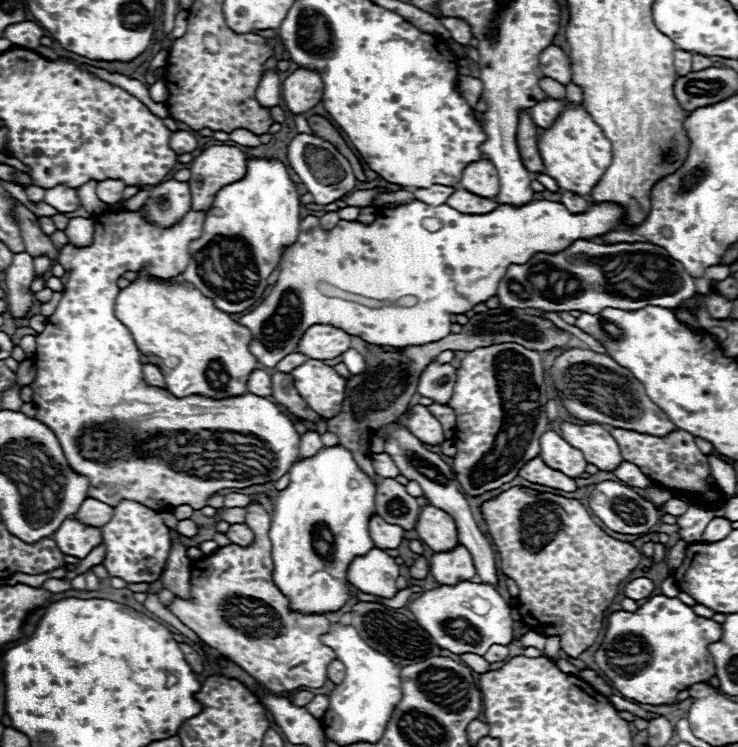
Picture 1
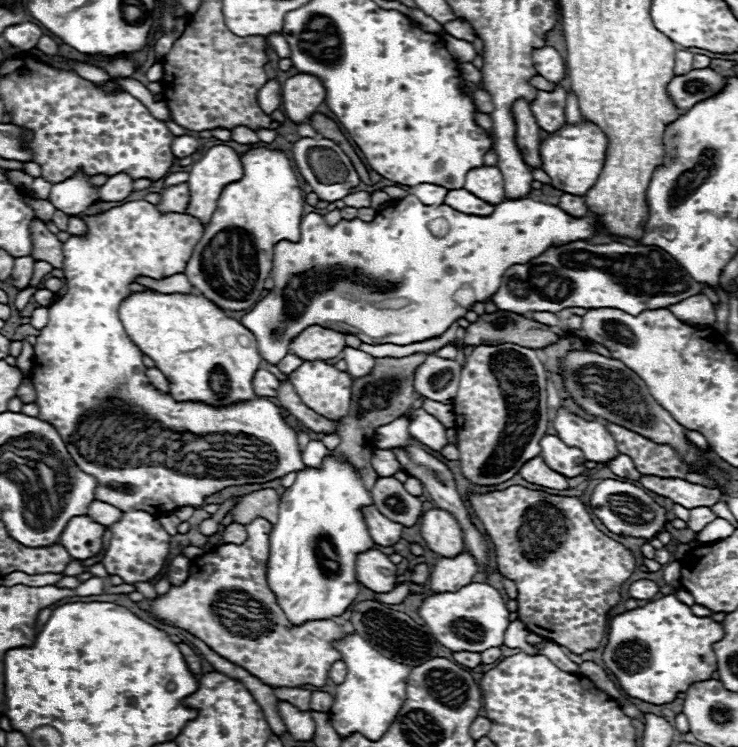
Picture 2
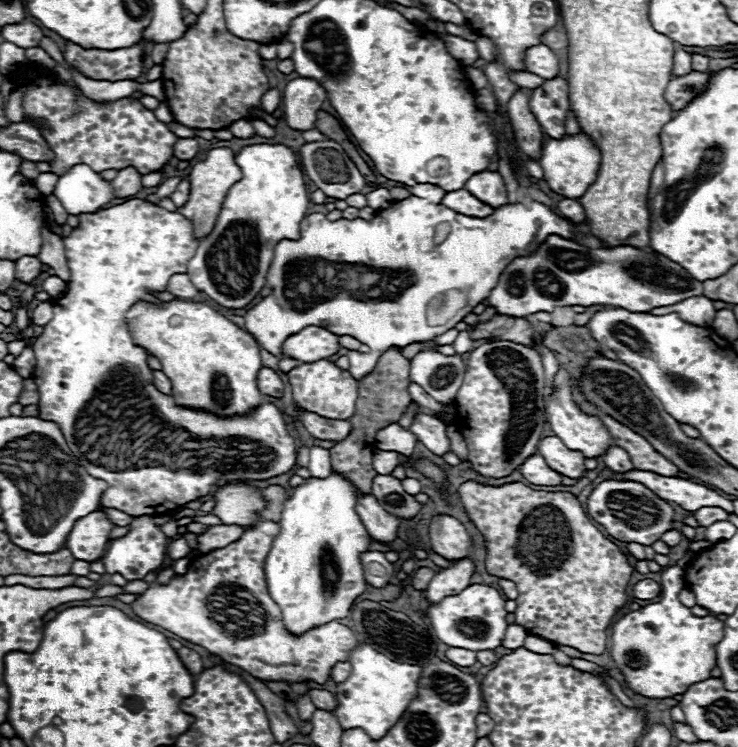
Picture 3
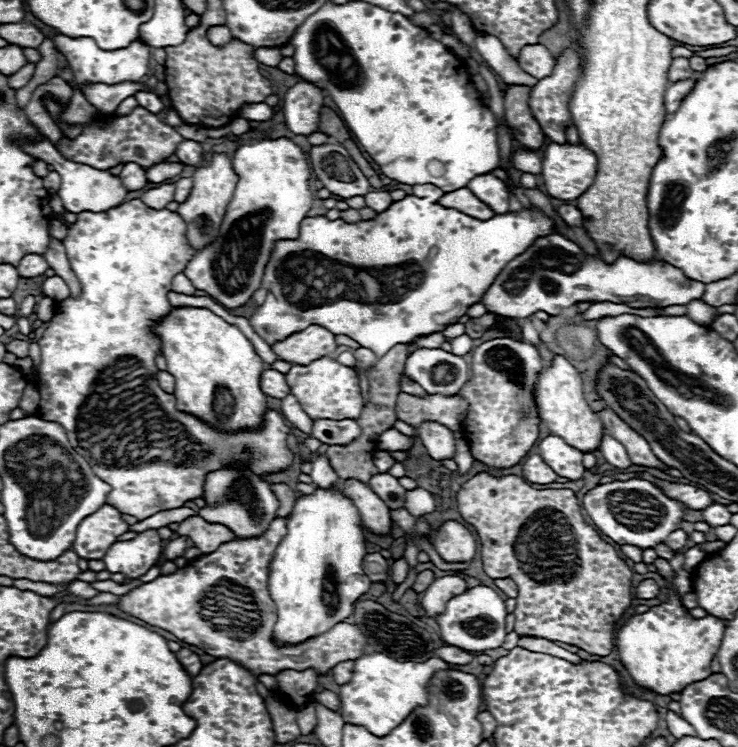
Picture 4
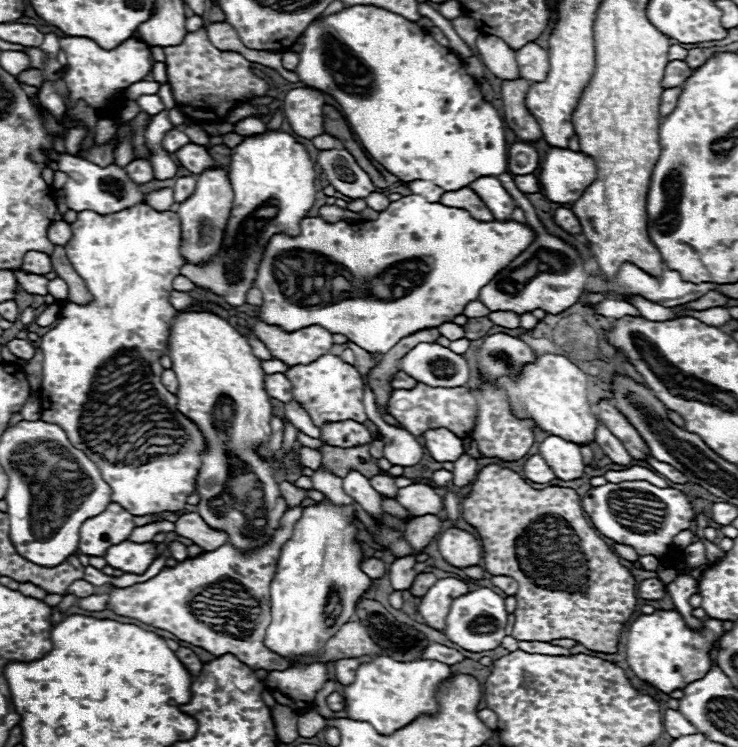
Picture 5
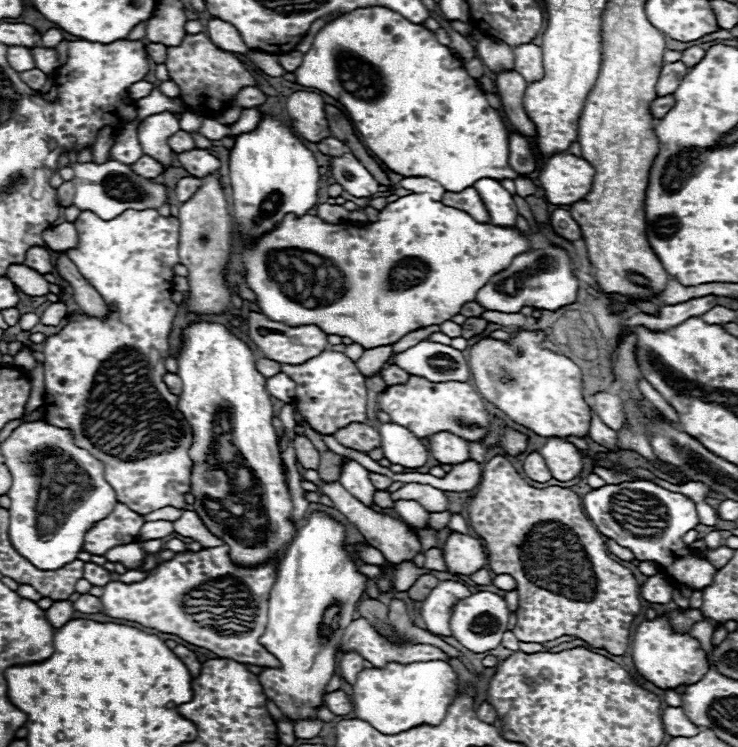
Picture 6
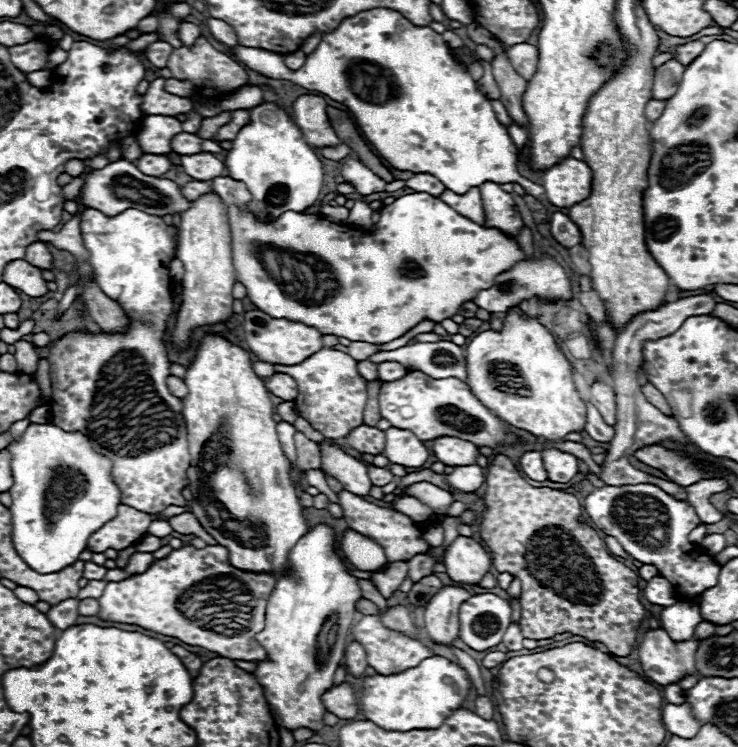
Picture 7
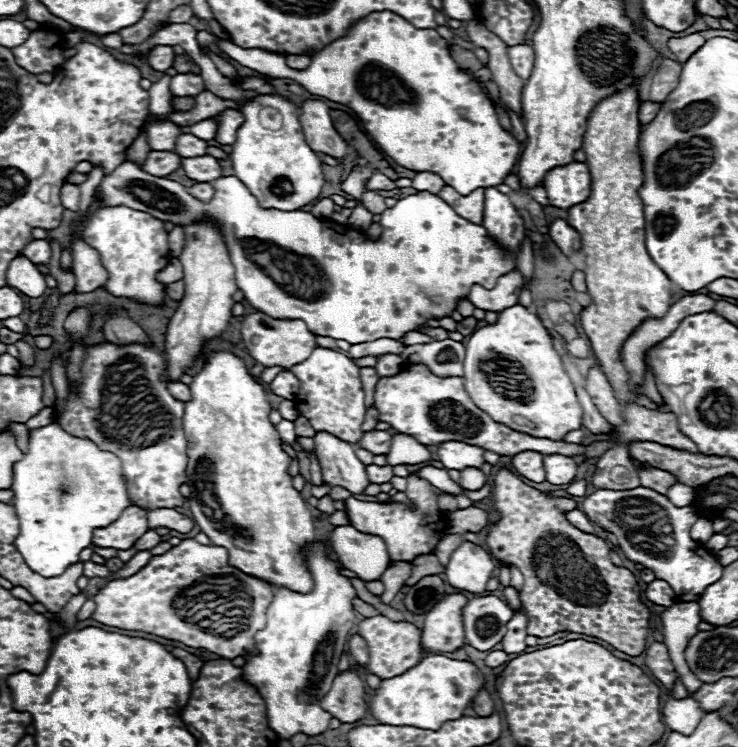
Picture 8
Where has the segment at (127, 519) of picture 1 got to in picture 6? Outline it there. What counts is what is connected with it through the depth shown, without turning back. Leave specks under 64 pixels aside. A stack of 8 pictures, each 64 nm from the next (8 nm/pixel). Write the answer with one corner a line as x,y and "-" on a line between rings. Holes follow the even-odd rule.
132,542
132,544
126,544
126,546
116,546
114,550
108,550
106,552
106,558
110,562
122,562
128,570
132,570
132,568
138,568
140,566
144,554
146,552
140,548
140,544

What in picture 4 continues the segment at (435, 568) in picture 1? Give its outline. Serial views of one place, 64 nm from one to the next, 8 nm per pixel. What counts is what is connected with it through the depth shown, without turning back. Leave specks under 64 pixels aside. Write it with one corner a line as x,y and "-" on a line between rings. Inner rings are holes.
442,576
436,578
422,598
422,608
426,610
428,618
436,618
446,608
446,602
454,598
454,594
462,594
466,590
466,582
460,576

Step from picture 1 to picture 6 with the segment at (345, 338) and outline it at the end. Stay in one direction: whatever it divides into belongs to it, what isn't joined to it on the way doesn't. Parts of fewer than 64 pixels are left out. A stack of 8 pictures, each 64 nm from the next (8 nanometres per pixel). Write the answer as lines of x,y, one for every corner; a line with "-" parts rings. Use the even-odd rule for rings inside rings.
260,312
248,314
248,338
252,340
252,344
258,348
258,352
264,358
280,362
280,364
306,362
306,360
318,356
328,346
326,332
322,332
318,326
314,326
314,324
310,324
310,326
286,326
284,322
274,322

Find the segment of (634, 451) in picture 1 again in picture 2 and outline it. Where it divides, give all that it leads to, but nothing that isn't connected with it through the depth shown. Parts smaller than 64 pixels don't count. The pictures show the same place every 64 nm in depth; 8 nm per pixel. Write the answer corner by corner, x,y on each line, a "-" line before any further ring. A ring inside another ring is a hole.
604,422
610,434
614,434
616,446
622,454
630,456
636,470
642,474
654,474
660,478
684,478
690,468
680,460
680,456
670,446
654,444
652,440
626,430
624,426

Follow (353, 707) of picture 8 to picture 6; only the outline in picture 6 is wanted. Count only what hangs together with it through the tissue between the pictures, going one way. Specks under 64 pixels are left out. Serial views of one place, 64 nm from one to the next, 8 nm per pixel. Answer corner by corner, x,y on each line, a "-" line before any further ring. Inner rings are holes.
334,690
324,696
326,706
336,714
336,716
348,716
352,712
352,702
350,696
344,690

